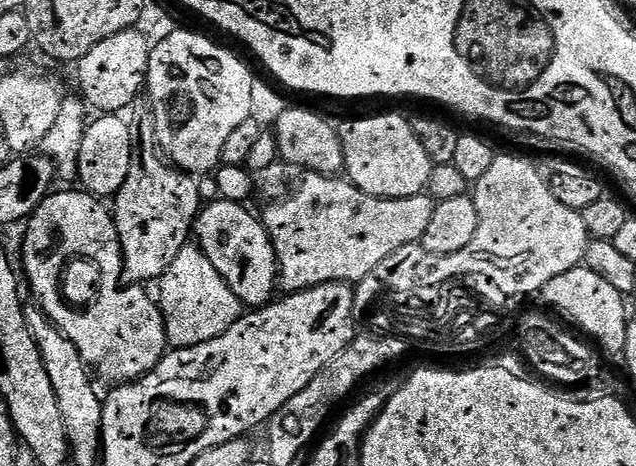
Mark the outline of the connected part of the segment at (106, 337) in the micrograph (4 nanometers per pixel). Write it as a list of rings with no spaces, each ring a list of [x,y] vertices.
[[[52,191],[48,193],[47,198],[39,204],[33,211],[33,215],[27,218],[25,228],[27,234],[23,237],[23,269],[27,272],[27,279],[31,283],[31,289],[35,292],[34,300],[37,302],[43,314],[46,315],[57,328],[63,332],[73,343],[73,347],[77,347],[77,351],[81,351],[84,361],[88,366],[96,367],[103,372],[103,377],[110,383],[126,383],[135,381],[138,377],[144,377],[149,371],[153,371],[153,367],[157,367],[157,363],[163,358],[163,354],[168,352],[167,332],[165,331],[165,323],[163,322],[163,313],[160,311],[156,298],[146,293],[143,285],[128,285],[123,279],[123,247],[119,232],[115,226],[115,215],[110,208],[107,209],[100,198],[95,197],[92,193],[86,191],[78,191],[79,193],[58,193]]]

